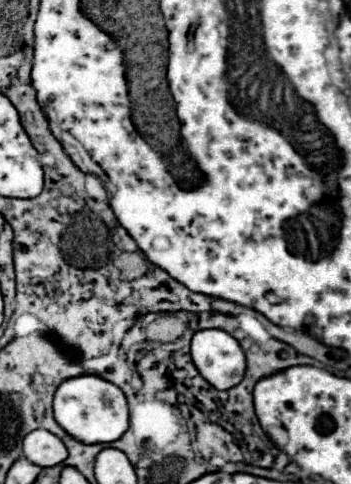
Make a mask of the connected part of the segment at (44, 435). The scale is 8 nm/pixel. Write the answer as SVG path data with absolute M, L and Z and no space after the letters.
M35 429L23 439L23 455L39 467L53 467L67 459L67 449L53 433Z

